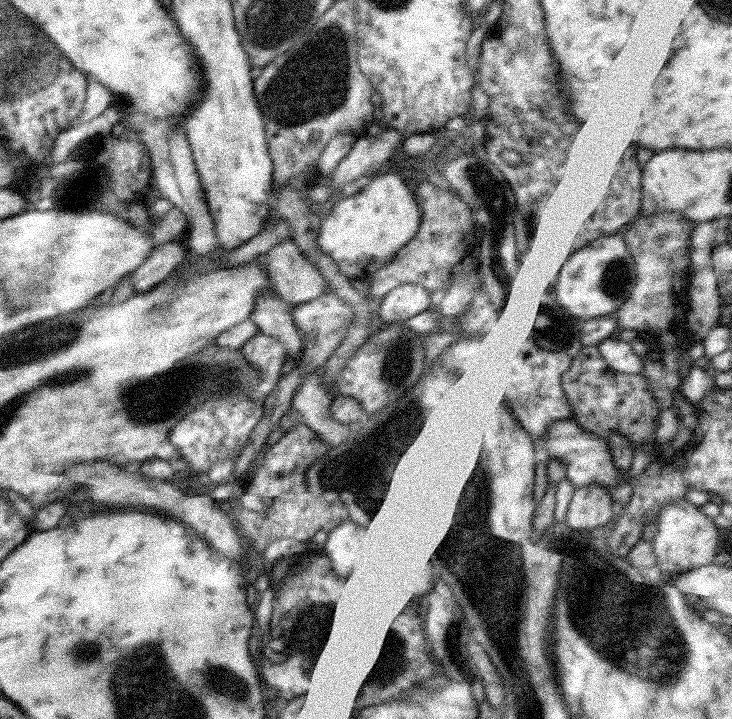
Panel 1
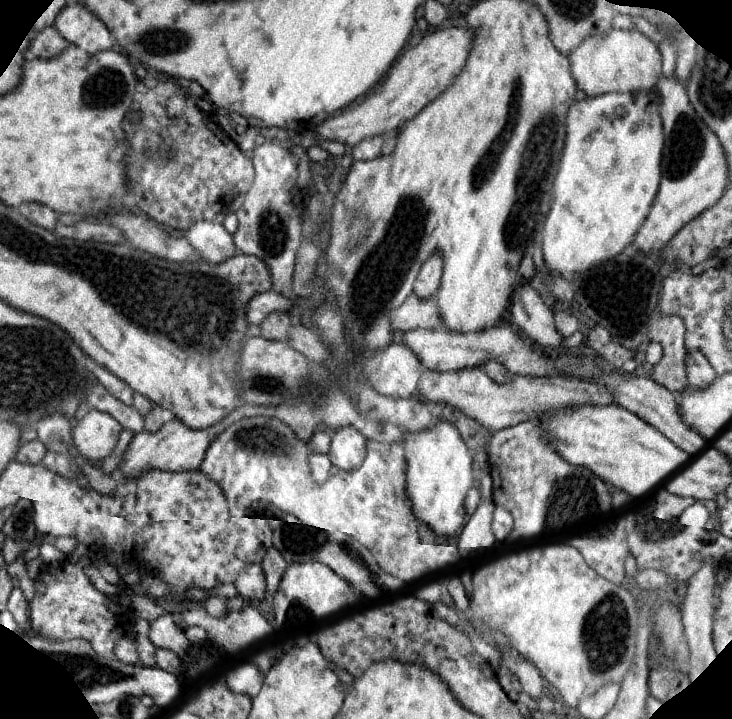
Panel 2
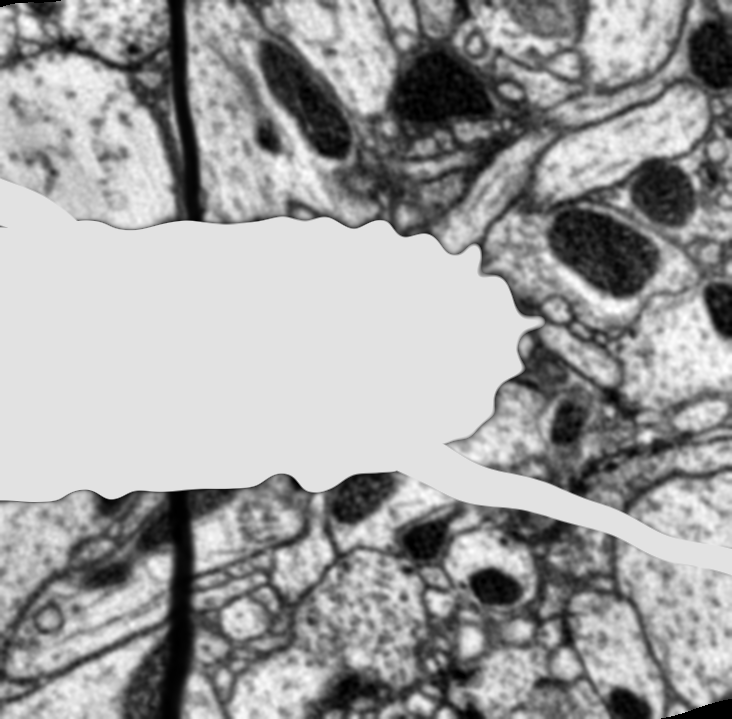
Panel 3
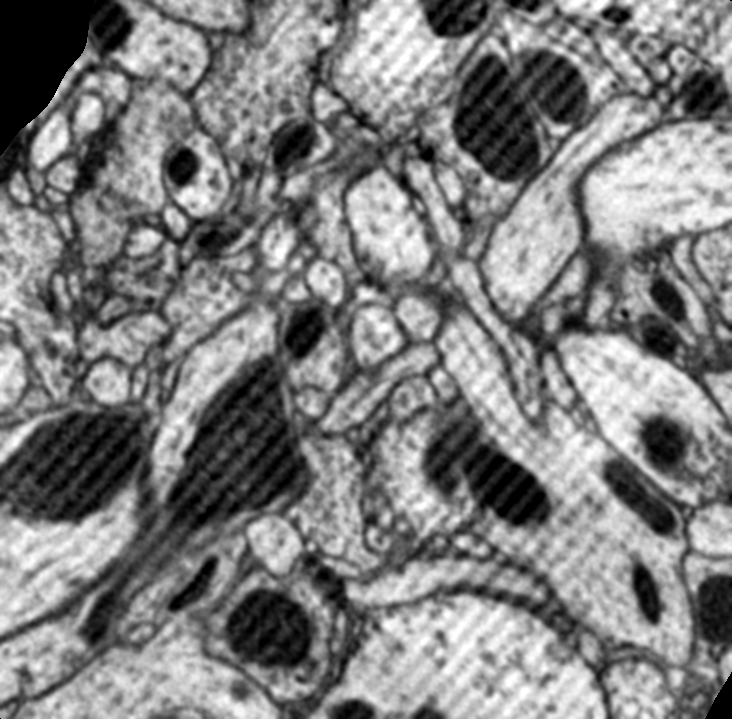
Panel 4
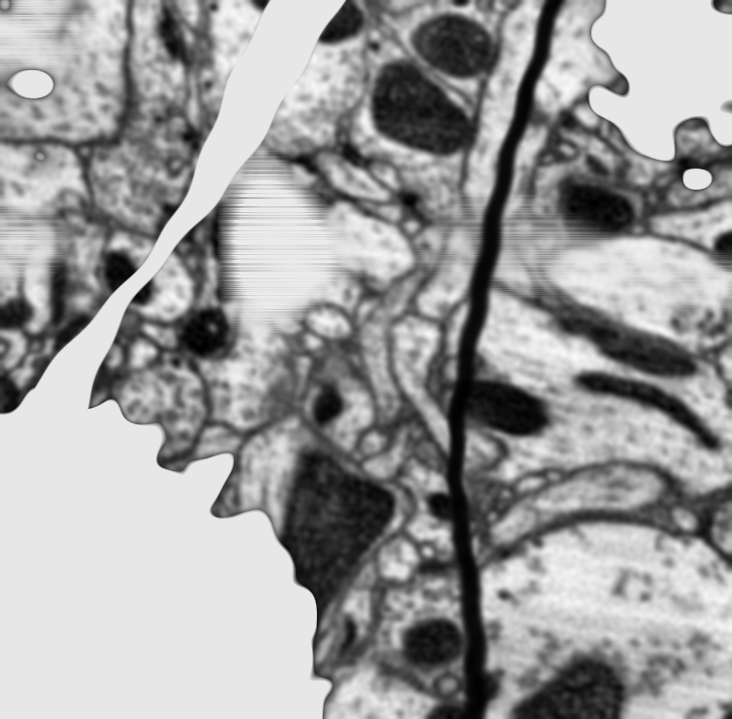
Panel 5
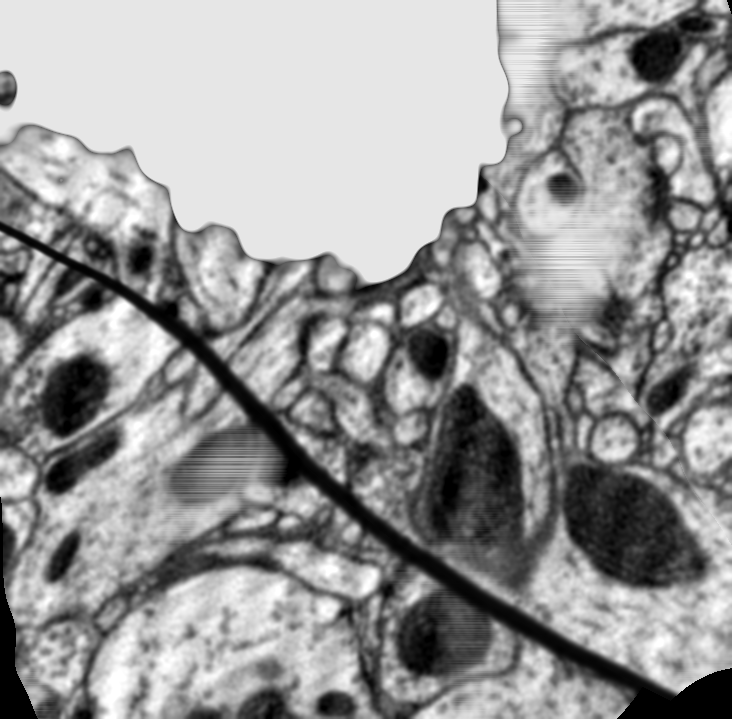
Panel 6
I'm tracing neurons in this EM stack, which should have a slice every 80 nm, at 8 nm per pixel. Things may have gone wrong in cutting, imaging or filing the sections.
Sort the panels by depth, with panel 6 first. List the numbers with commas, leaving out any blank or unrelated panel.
6, 4, 1, 5, 2, 3

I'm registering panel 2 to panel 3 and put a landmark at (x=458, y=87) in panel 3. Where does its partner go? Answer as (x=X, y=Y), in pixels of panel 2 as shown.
(x=630, y=311)

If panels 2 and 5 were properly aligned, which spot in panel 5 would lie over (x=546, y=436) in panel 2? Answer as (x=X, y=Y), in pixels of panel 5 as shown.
(x=476, y=189)

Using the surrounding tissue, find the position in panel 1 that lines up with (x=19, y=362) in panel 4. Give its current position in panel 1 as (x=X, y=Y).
(x=676, y=524)

